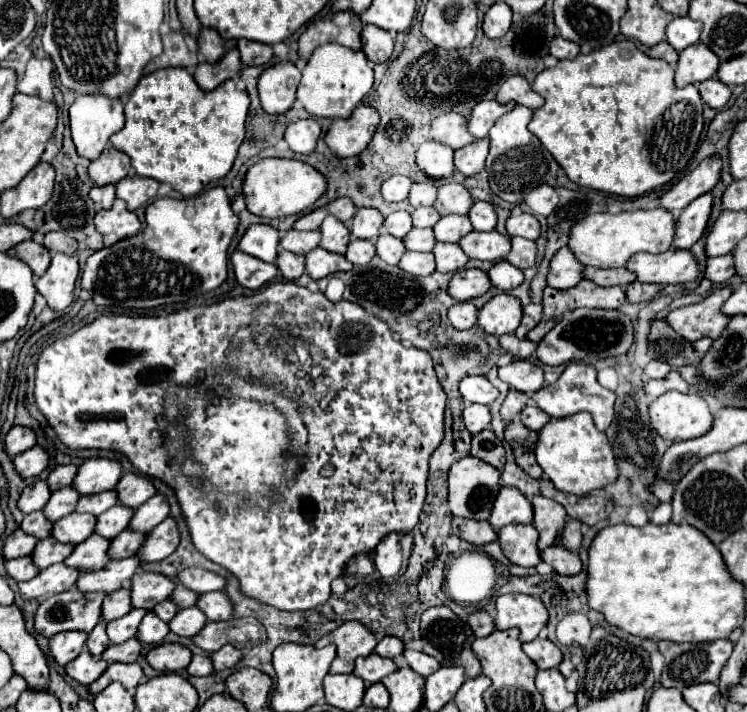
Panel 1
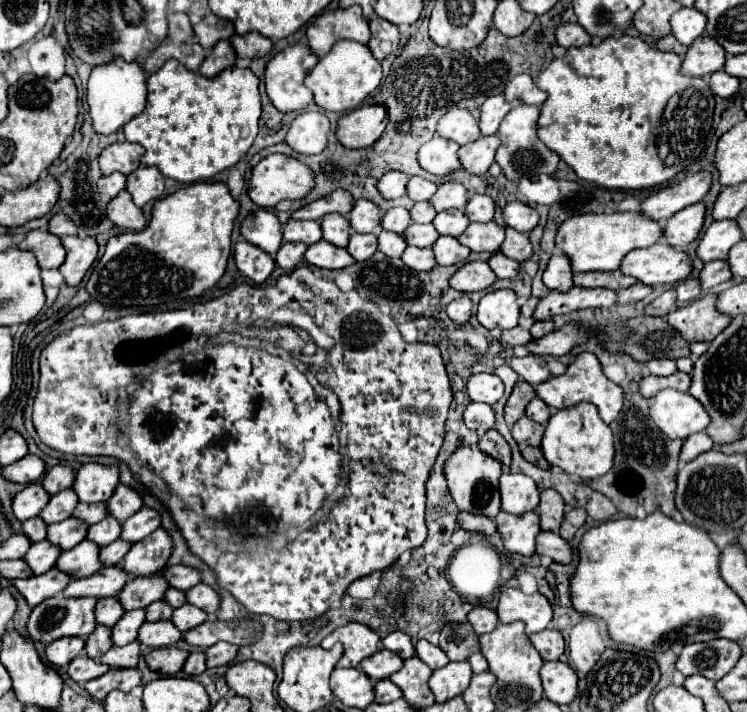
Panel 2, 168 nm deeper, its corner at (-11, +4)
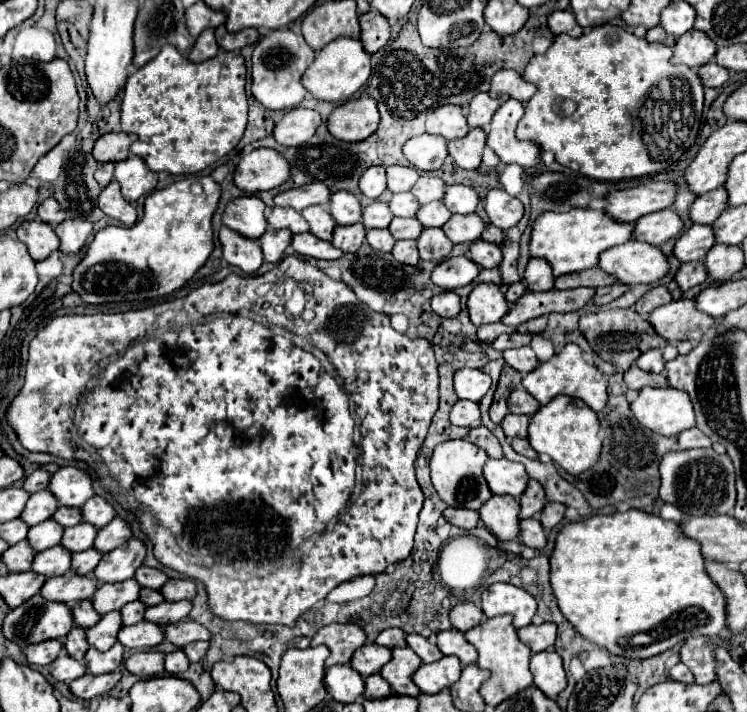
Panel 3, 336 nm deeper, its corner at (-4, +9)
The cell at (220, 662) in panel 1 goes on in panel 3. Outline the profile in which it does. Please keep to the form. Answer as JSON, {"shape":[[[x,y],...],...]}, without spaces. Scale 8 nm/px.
{"shape":[[[196,641],[196,643],[186,645],[182,651],[186,653],[186,657],[188,657],[190,663],[196,663],[196,661],[200,661],[200,659],[206,655],[206,651],[208,651],[208,643],[206,643],[206,641]]]}

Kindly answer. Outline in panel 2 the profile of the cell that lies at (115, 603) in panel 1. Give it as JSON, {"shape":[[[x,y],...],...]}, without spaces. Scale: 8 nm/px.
{"shape":[[[111,596],[111,598],[101,598],[97,608],[95,608],[95,618],[99,624],[107,624],[109,628],[117,624],[117,620],[125,614],[125,608],[121,606],[121,602]]]}

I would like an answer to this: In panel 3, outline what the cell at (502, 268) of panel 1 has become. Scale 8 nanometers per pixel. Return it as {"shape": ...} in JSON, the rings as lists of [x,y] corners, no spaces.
{"shape":[[[478,239],[476,243],[470,245],[470,257],[476,265],[480,267],[498,267],[500,261],[502,261],[502,251],[496,243],[488,243],[488,241],[482,241]]]}

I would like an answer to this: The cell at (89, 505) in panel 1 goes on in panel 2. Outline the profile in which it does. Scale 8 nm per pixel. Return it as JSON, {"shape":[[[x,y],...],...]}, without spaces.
{"shape":[[[79,502],[73,516],[75,518],[81,518],[85,520],[87,524],[95,524],[99,520],[103,520],[107,516],[107,502],[97,502],[97,504],[85,504],[85,502]]]}

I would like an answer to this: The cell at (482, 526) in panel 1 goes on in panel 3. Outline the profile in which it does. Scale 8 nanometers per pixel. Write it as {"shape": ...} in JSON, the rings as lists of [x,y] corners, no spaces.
{"shape":[[[448,507],[448,509],[444,511],[444,519],[446,519],[450,525],[462,527],[462,529],[474,529],[474,527],[478,525],[478,521],[480,521],[480,515],[478,515],[478,511]]]}

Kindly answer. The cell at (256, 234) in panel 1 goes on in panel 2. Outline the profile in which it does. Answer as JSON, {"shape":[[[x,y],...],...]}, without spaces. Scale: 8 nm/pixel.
{"shape":[[[257,210],[243,220],[241,236],[247,242],[251,242],[251,244],[259,246],[261,250],[269,252],[271,256],[275,256],[283,242],[283,228],[273,212]]]}

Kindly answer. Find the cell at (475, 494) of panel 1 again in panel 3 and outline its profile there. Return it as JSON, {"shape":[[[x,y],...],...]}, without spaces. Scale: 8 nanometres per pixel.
{"shape":[[[466,439],[458,441],[444,441],[434,447],[432,459],[430,459],[430,475],[432,485],[438,491],[440,499],[450,507],[464,507],[464,509],[480,509],[484,501],[492,497],[492,491],[486,485],[486,479],[482,475],[482,467],[486,463],[488,455],[474,443]]]}

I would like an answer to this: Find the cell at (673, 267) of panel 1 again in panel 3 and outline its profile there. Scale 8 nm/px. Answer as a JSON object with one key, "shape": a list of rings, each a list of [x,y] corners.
{"shape":[[[630,239],[624,245],[606,249],[598,267],[626,285],[654,283],[668,273],[668,259],[658,247]]]}

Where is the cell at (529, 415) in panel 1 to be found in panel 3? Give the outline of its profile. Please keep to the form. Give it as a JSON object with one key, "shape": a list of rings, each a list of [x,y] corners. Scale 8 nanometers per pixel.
{"shape":[[[516,387],[510,395],[508,395],[508,411],[510,413],[520,413],[520,415],[534,415],[538,409],[536,399],[532,399],[532,395],[528,395],[522,387]]]}

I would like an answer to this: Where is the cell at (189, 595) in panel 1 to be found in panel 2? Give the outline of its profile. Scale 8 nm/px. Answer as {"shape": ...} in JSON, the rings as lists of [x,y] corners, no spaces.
{"shape":[[[169,588],[169,590],[165,592],[165,600],[167,600],[173,608],[179,608],[179,606],[187,604],[185,592],[183,592],[183,590],[177,590],[177,588]]]}

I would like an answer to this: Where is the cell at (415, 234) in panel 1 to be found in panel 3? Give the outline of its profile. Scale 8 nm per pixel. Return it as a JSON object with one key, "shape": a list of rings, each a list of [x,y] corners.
{"shape":[[[394,217],[388,225],[388,231],[392,233],[394,239],[418,239],[424,227],[420,227],[418,219],[400,219]]]}

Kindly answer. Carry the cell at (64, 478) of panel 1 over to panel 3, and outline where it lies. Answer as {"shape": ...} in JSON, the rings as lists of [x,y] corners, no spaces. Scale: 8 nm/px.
{"shape":[[[36,469],[32,475],[28,475],[22,483],[22,489],[28,491],[28,493],[36,493],[36,491],[42,491],[48,487],[48,479],[50,479],[50,473],[44,471],[44,469]]]}

